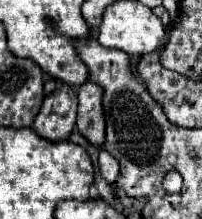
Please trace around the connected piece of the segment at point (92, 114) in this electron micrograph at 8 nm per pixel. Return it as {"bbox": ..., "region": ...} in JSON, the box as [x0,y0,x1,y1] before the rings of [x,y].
{"bbox":[78,83,104,147],"region":[[[84,83],[78,91],[78,129],[86,135],[92,145],[102,147],[104,143],[104,107],[102,89],[96,83]]]}

